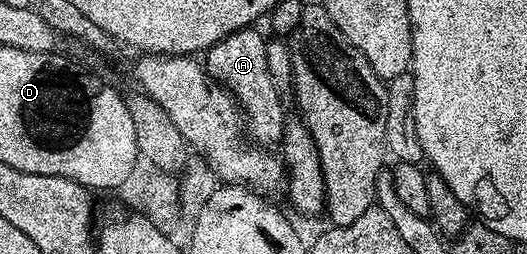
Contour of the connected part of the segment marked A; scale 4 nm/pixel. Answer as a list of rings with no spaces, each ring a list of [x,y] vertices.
[[[246,28],[219,40],[203,54],[203,65],[209,77],[232,94],[241,107],[248,137],[261,148],[272,147],[269,146],[272,142],[277,144],[284,139],[287,121],[285,108],[281,104],[283,96],[275,88],[275,82],[271,80],[271,72],[267,68],[266,41],[266,35],[261,35],[257,28]]]

